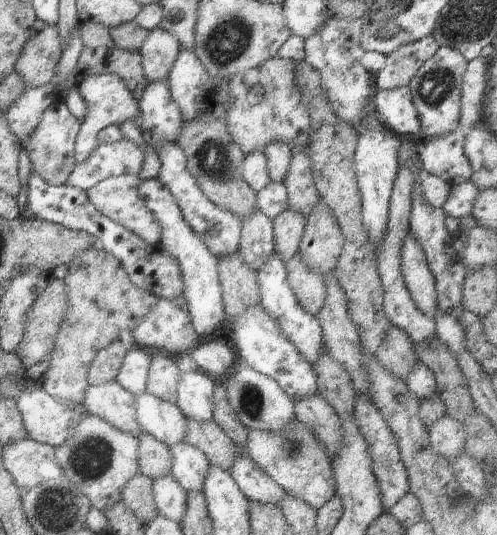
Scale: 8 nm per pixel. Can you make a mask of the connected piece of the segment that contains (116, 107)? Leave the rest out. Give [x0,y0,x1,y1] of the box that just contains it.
[76,73,145,165]

